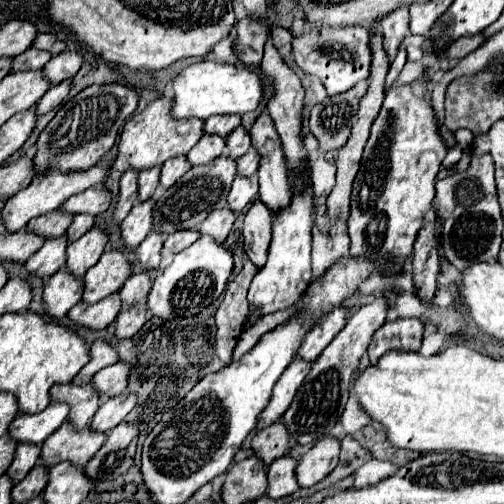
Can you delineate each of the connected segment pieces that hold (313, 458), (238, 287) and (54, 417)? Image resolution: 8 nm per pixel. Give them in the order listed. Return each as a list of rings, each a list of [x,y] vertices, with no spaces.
[[[335,436],[321,438],[297,464],[297,480],[301,486],[313,486],[323,480],[339,462],[341,440]]]
[[[247,258],[241,272],[235,276],[233,282],[227,284],[223,302],[215,314],[215,324],[217,324],[217,334],[215,334],[215,352],[219,360],[225,364],[231,362],[233,350],[239,342],[239,336],[243,332],[243,326],[251,314],[251,304],[247,300],[247,290],[257,274],[257,266],[251,264]]]
[[[51,404],[45,408],[45,412],[39,414],[17,414],[9,426],[9,436],[15,442],[43,444],[43,440],[65,422],[67,414],[67,404]]]

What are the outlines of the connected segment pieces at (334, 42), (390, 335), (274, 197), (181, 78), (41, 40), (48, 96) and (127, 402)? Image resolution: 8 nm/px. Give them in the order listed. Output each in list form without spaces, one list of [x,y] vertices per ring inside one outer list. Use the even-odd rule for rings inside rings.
[[[351,26],[351,28],[323,28],[323,30],[311,30],[299,38],[293,38],[291,48],[293,48],[293,58],[297,66],[311,74],[317,76],[327,94],[343,94],[351,90],[359,80],[365,80],[371,72],[371,30],[365,26]]]
[[[393,320],[385,322],[371,338],[369,360],[375,364],[389,350],[419,350],[423,342],[425,324],[421,320]]]
[[[267,108],[257,116],[249,128],[251,144],[261,154],[259,162],[259,200],[265,202],[271,212],[287,206],[291,200],[289,180],[287,180],[287,162],[281,148],[279,134]]]
[[[211,60],[195,62],[187,68],[183,68],[173,80],[171,88],[173,92],[171,100],[171,116],[173,118],[209,118],[215,114],[243,114],[257,108],[257,102],[261,100],[263,86],[257,72],[249,70],[243,64],[217,64]]]
[[[39,34],[33,42],[33,48],[37,50],[45,50],[45,52],[51,52],[53,56],[63,52],[65,50],[65,42],[59,42],[53,34]]]
[[[71,80],[61,82],[59,86],[51,86],[51,88],[45,92],[45,96],[35,104],[37,116],[43,116],[43,114],[51,112],[53,108],[57,108],[57,106],[61,104],[61,100],[69,94],[69,84],[71,84]]]
[[[127,392],[105,400],[99,406],[99,410],[95,412],[89,428],[95,430],[95,432],[109,432],[109,430],[113,430],[133,410],[135,402],[137,402],[137,396],[135,394],[127,394]]]

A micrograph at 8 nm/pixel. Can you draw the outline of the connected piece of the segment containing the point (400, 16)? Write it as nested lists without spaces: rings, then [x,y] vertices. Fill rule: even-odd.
[[[399,8],[391,16],[385,16],[379,22],[379,28],[383,32],[383,48],[389,62],[393,62],[399,52],[399,44],[403,44],[409,34],[409,8]]]

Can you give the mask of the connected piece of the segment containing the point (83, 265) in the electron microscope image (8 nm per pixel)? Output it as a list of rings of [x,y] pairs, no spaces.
[[[91,228],[79,240],[67,244],[67,272],[75,278],[81,278],[103,254],[107,244],[107,234],[101,228]]]

